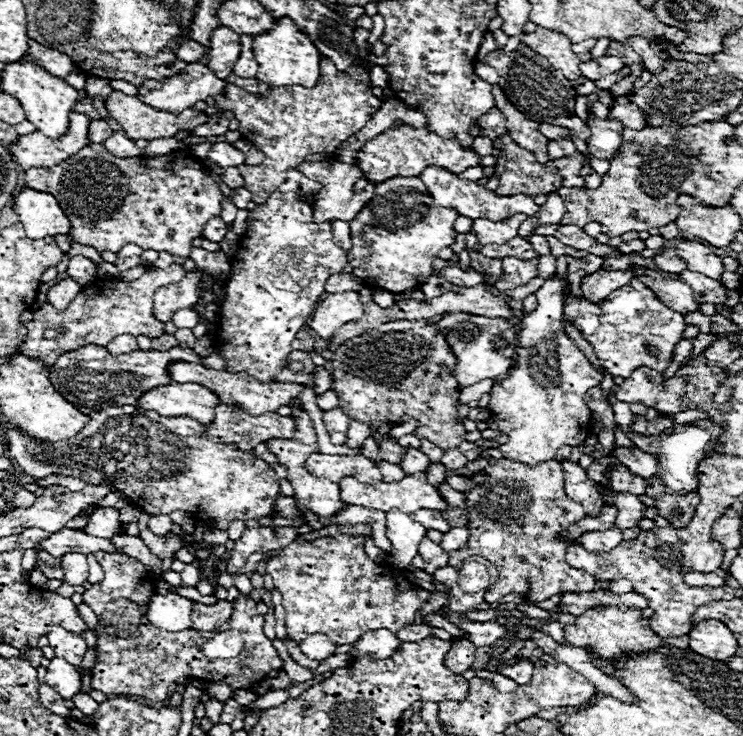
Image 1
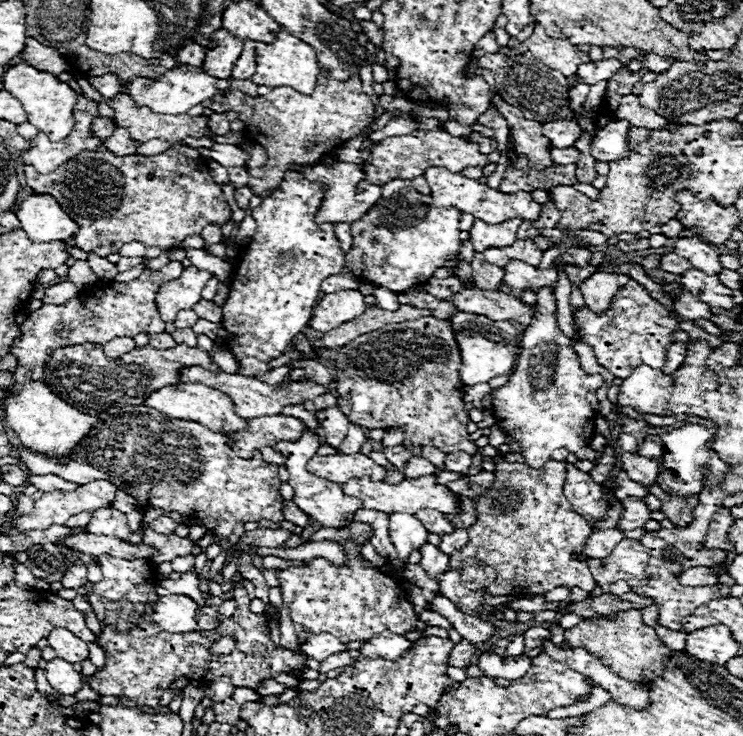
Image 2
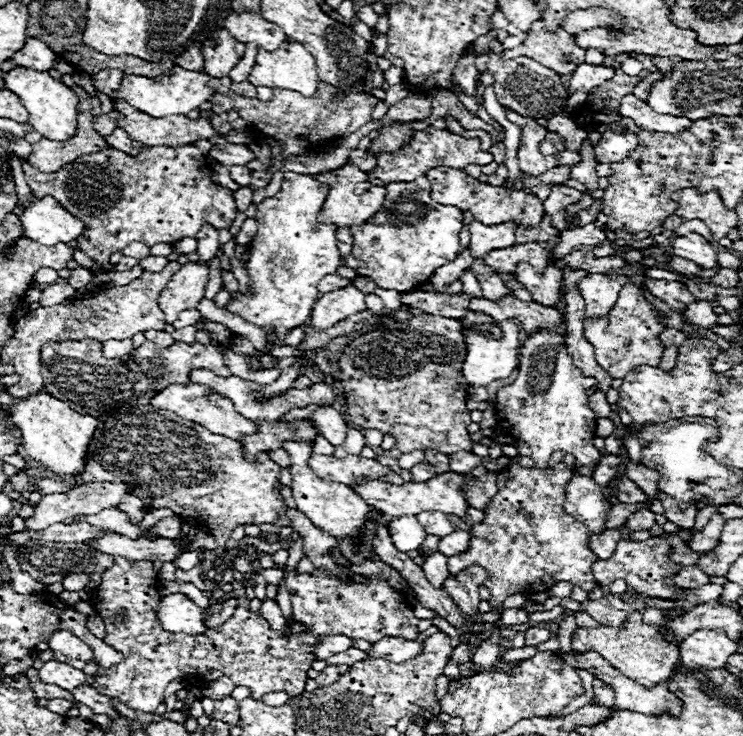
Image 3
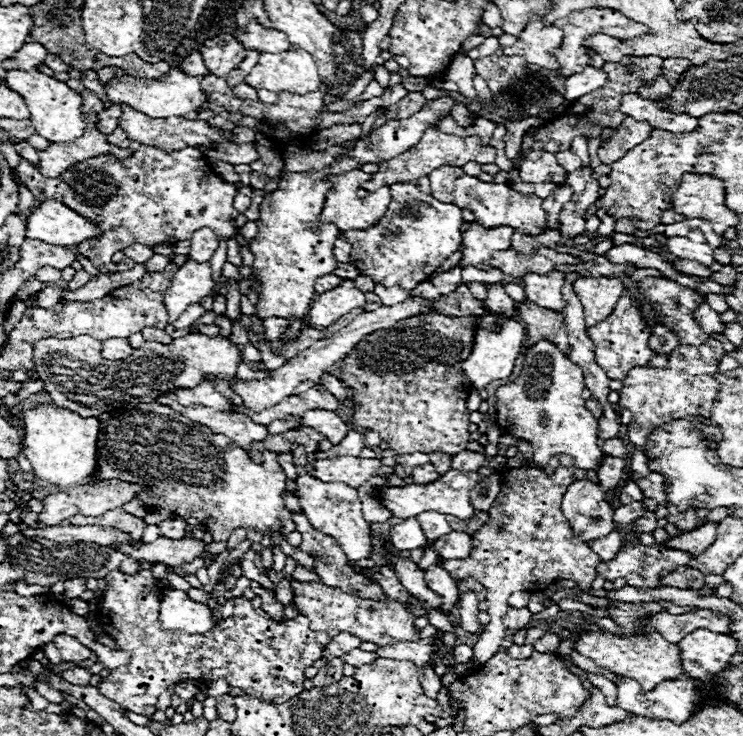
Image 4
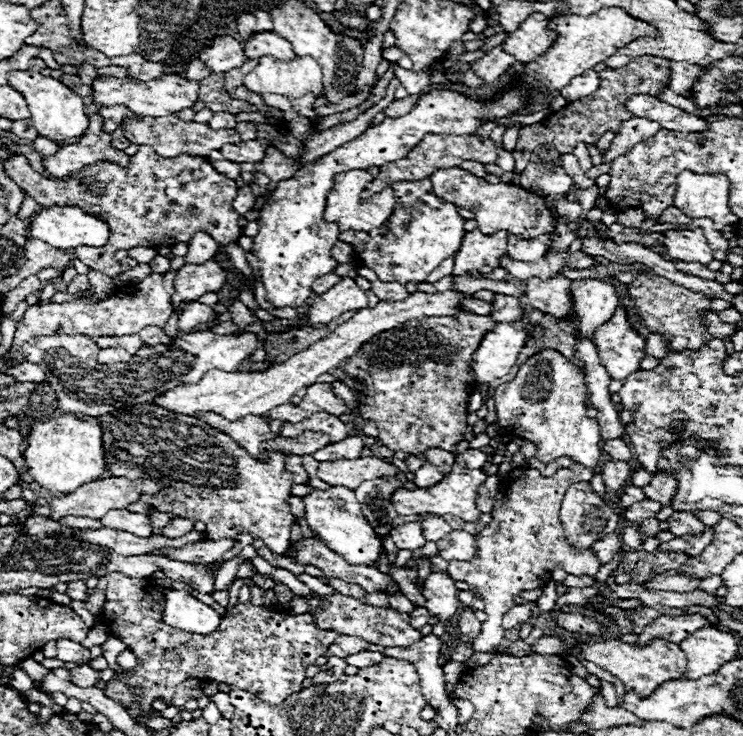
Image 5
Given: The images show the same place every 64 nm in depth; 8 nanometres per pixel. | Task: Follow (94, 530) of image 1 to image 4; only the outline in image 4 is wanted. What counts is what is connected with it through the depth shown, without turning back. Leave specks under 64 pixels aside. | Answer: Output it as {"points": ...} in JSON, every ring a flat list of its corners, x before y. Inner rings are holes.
{"points":[[116,508,116,510,110,510,110,512,104,512,102,516,96,516,96,518,86,518,86,516,72,516,70,518,72,524,100,524,100,526,110,526,110,528,116,528,116,530,122,530,126,534,130,534,134,540,142,540,142,532,144,532,144,520,142,518,136,518,128,512,124,512,122,508]]}

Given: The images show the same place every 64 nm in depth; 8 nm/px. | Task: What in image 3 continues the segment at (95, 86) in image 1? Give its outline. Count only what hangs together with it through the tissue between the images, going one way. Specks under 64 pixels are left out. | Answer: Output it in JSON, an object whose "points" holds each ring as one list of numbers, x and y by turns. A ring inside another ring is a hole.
{"points":[[102,70,102,72,98,72,98,74,92,76,92,84,94,84,100,92,112,96,112,92,120,88,122,76,124,76,124,74,122,74,120,70]]}

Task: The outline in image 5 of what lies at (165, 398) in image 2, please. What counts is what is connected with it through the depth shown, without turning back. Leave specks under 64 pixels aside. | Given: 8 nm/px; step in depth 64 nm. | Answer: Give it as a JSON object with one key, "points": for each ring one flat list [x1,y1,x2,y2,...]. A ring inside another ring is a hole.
{"points":[[206,412,206,414,196,416,196,418,210,424,212,428,228,434,236,444,246,448,250,452,250,456,254,456,254,458,258,458,258,454,260,454,260,444,264,440,274,438,274,434,270,432,268,422,260,416,244,416,242,420,230,422,224,416,218,416,214,412]]}

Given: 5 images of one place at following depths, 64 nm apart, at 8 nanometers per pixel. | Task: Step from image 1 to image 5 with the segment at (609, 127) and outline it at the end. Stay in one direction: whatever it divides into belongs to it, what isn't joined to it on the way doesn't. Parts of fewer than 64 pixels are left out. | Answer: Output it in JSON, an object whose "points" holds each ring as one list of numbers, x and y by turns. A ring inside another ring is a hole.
{"points":[[646,118,624,120,622,126,620,126,620,130,616,132,616,138,610,142,610,148,602,154,602,162,612,162,618,156,630,152,630,148,636,142,652,138,660,128,662,126,658,122,652,122,652,120,646,120]]}

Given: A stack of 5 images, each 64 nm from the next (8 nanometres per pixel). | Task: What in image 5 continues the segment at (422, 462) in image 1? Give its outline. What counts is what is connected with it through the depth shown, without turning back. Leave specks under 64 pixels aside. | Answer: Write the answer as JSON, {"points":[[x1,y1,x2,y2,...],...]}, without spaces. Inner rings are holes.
{"points":[[424,464,420,470,414,472,414,484,420,486,420,488,434,486,434,484,438,484,442,478,444,478,444,474,440,474,438,468,432,466,432,464]]}

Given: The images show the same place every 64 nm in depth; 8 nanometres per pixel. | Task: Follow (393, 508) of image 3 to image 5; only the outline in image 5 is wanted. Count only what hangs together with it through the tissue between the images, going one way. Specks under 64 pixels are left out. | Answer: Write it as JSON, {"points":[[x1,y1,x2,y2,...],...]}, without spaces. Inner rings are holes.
{"points":[[454,464,452,472,448,472,444,476,442,482,430,486,430,488,416,488,416,490,406,490,406,488,398,488,394,494,392,494,392,504,394,504,394,510,400,514,400,516,412,516,412,514,426,514,426,512,436,512,440,516,444,514,452,514,452,516,458,516,462,518,464,522,476,522,480,518,480,510,476,508,476,490,478,486,486,480,486,474,482,470,468,470,468,468,462,468,458,464]]}

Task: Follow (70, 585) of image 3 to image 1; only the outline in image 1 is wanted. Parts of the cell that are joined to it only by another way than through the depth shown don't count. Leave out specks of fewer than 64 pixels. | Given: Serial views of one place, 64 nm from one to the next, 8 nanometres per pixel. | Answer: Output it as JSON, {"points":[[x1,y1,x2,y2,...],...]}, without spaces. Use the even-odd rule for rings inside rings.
{"points":[[68,552,66,556,62,556,62,568,64,568,64,580,72,586,80,586,88,578,86,554]]}

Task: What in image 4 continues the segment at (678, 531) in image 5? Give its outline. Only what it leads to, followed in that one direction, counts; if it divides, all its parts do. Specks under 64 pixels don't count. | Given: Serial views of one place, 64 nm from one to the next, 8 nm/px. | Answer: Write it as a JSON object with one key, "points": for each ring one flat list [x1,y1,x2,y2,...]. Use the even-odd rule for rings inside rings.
{"points":[[666,502,666,508,668,508,666,520,672,522,676,528,680,528,680,530,692,530,696,526,696,510,694,508,688,508,688,512,678,512,674,508,674,504,670,504,670,502]]}

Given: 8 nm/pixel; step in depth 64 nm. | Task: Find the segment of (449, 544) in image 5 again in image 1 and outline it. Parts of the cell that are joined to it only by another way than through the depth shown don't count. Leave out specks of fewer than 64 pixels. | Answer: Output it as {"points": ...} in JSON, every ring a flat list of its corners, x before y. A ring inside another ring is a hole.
{"points":[[450,528,450,532,444,534,444,538,442,538,440,544,442,544,442,548,444,548,446,552,450,552,450,550,462,548,462,546,468,542,468,538,470,538,468,528]]}

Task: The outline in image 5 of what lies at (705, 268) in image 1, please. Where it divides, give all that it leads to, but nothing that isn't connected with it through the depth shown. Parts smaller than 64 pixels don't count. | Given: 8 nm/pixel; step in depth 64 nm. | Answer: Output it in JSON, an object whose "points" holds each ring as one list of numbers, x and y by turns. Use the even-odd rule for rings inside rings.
{"points":[[700,228,686,230,686,232,664,232,664,246,670,258,682,260,682,262,700,262,708,266,712,258,712,250,706,244,706,238]]}

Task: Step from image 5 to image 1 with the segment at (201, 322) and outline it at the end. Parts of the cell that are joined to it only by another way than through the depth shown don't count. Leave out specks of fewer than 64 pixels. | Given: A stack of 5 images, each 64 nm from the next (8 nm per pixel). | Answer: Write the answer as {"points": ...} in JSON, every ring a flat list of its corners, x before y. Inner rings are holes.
{"points":[[182,308,182,310,178,310,178,312,174,312,174,324,178,326,178,328,188,328,188,330,192,330,196,324,198,324,198,316,190,310,190,308]]}

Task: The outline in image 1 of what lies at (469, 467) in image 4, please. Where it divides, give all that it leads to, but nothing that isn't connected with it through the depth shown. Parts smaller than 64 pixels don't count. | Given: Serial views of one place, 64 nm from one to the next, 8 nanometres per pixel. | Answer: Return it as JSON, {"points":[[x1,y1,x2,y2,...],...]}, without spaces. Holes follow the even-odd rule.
{"points":[[450,450,450,452,444,452,440,464,444,464,448,470,458,470,458,468,464,468,466,466,466,456,458,450]]}

